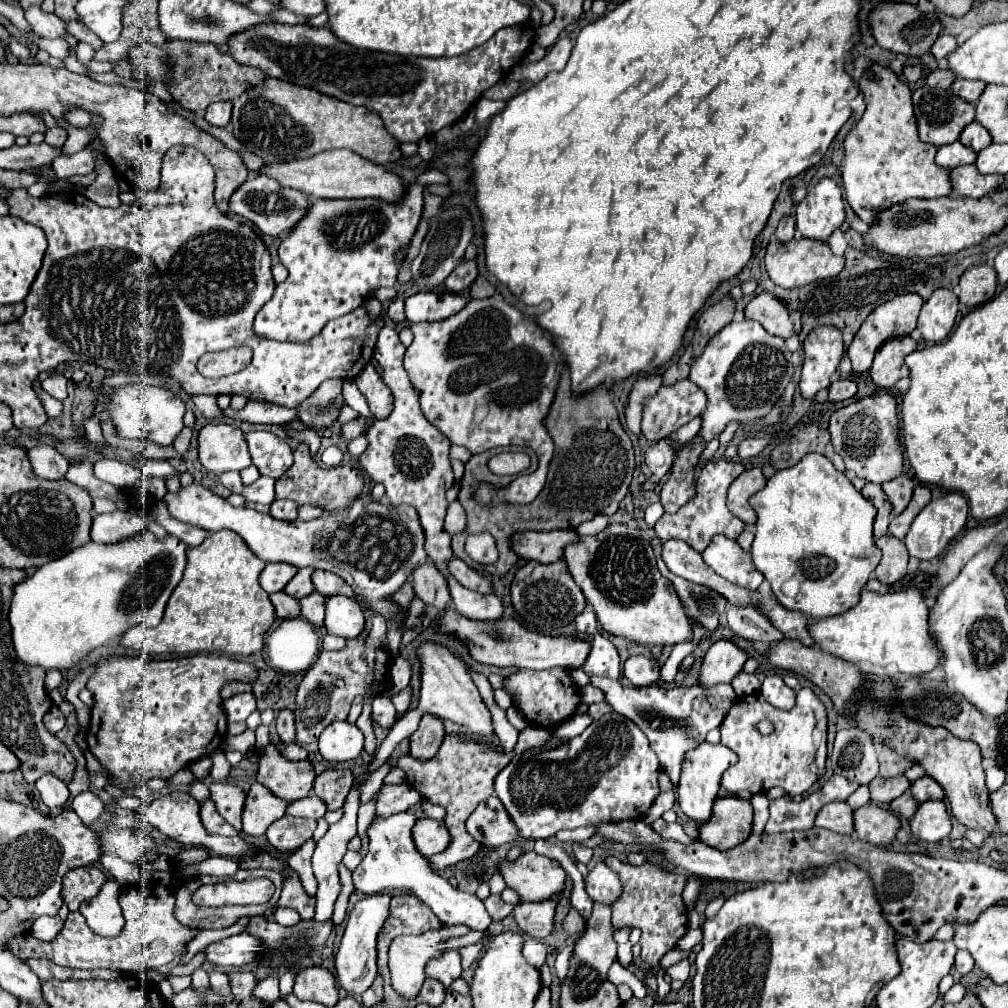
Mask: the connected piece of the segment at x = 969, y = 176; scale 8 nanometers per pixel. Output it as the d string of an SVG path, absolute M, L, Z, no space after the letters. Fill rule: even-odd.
M963 165L963 167L955 167L949 173L949 181L955 195L979 199L995 191L1003 183L1003 175L981 175L977 173L975 165Z

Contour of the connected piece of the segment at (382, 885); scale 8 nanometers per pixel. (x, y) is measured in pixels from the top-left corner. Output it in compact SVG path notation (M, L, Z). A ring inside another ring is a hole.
M397 813L387 819L375 819L369 827L369 853L363 857L361 865L353 869L353 887L365 895L375 895L383 891L401 889L403 893L415 895L421 903L425 903L443 925L467 925L471 929L485 931L489 927L489 913L483 907L483 901L479 901L475 895L463 893L455 889L447 879L435 875L435 869L427 861L425 855L421 855L413 843L413 825L415 825L413 813Z

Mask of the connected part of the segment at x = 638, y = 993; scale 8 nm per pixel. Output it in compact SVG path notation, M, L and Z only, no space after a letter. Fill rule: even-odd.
M617 959L611 966L607 979L609 979L615 986L627 984L632 990L633 995L639 999L643 999L646 996L644 995L644 983L639 981L632 973L628 973L628 970L622 967Z

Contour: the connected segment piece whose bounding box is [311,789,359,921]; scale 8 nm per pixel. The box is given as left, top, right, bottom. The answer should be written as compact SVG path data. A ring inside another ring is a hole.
M351 789L351 793L345 799L345 805L343 805L343 817L341 817L341 821L337 821L335 825L329 825L327 833L323 835L323 839L317 841L317 849L315 849L313 857L311 857L313 871L315 871L315 877L317 877L317 883L319 883L319 889L317 889L317 895L315 895L317 897L317 913L315 913L317 921L331 919L333 903L335 903L337 895L341 893L341 881L339 881L337 865L339 865L339 861L343 859L343 855L347 851L347 841L353 835L357 835L357 809L359 809L359 791Z

